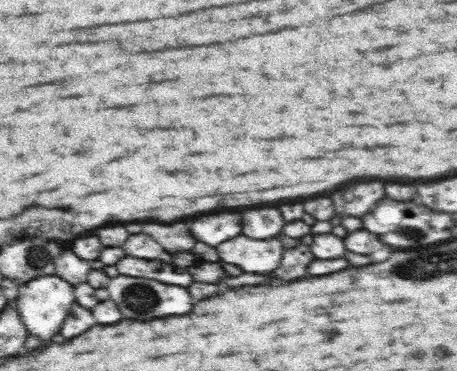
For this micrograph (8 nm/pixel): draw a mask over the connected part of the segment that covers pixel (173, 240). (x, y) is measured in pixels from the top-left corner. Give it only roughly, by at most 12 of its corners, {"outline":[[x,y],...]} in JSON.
{"outline":[[144,223],[142,233],[162,249],[190,251],[192,235],[182,223]]}

